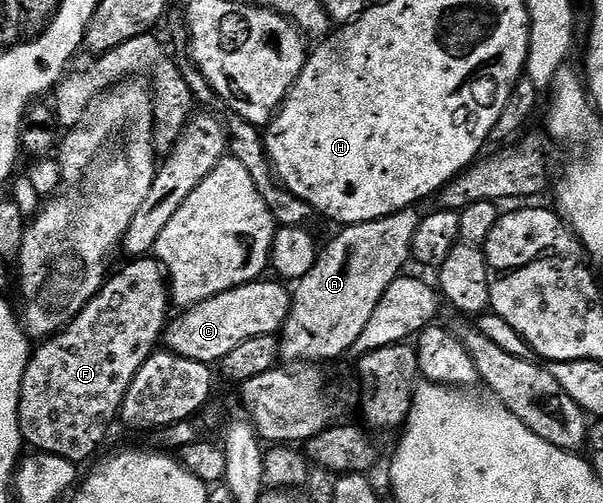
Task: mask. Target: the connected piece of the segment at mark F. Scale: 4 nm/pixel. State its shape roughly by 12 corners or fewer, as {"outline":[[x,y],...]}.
{"outline":[[116,269],[30,355],[21,438],[78,466],[118,423],[171,309]]}

